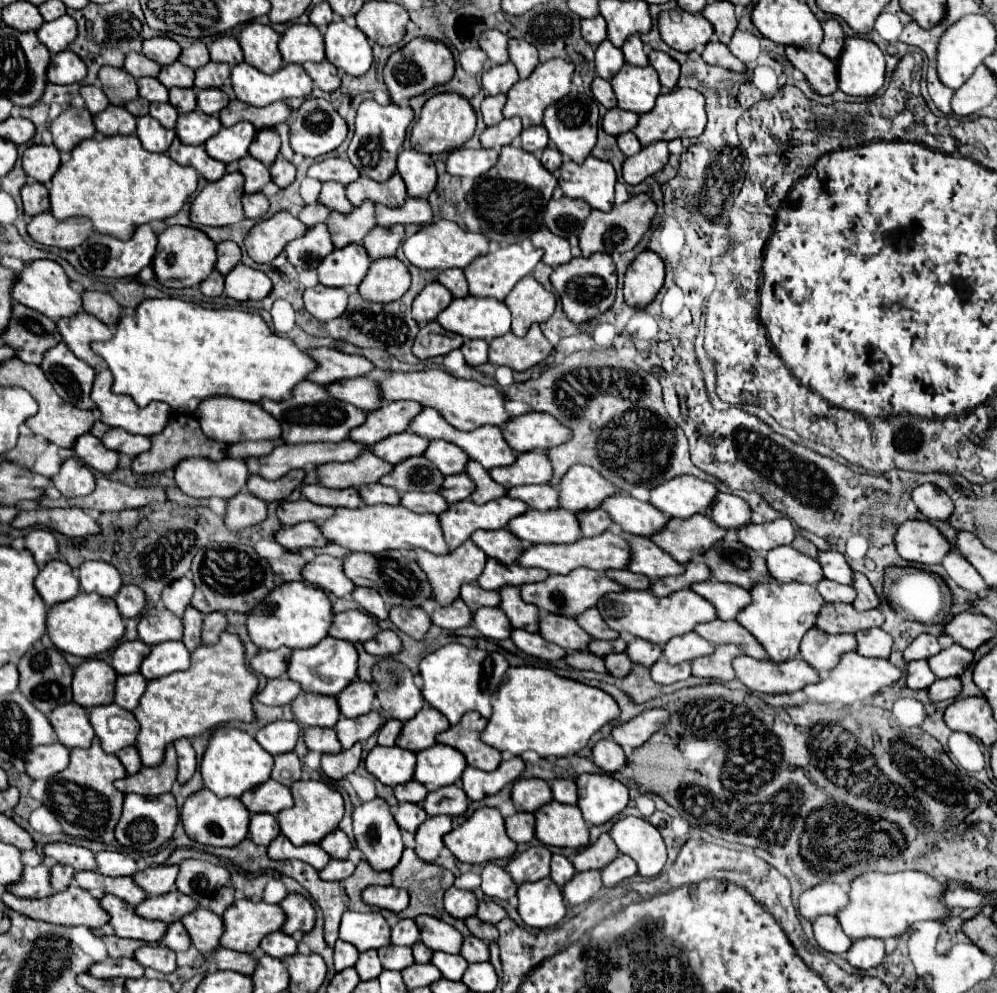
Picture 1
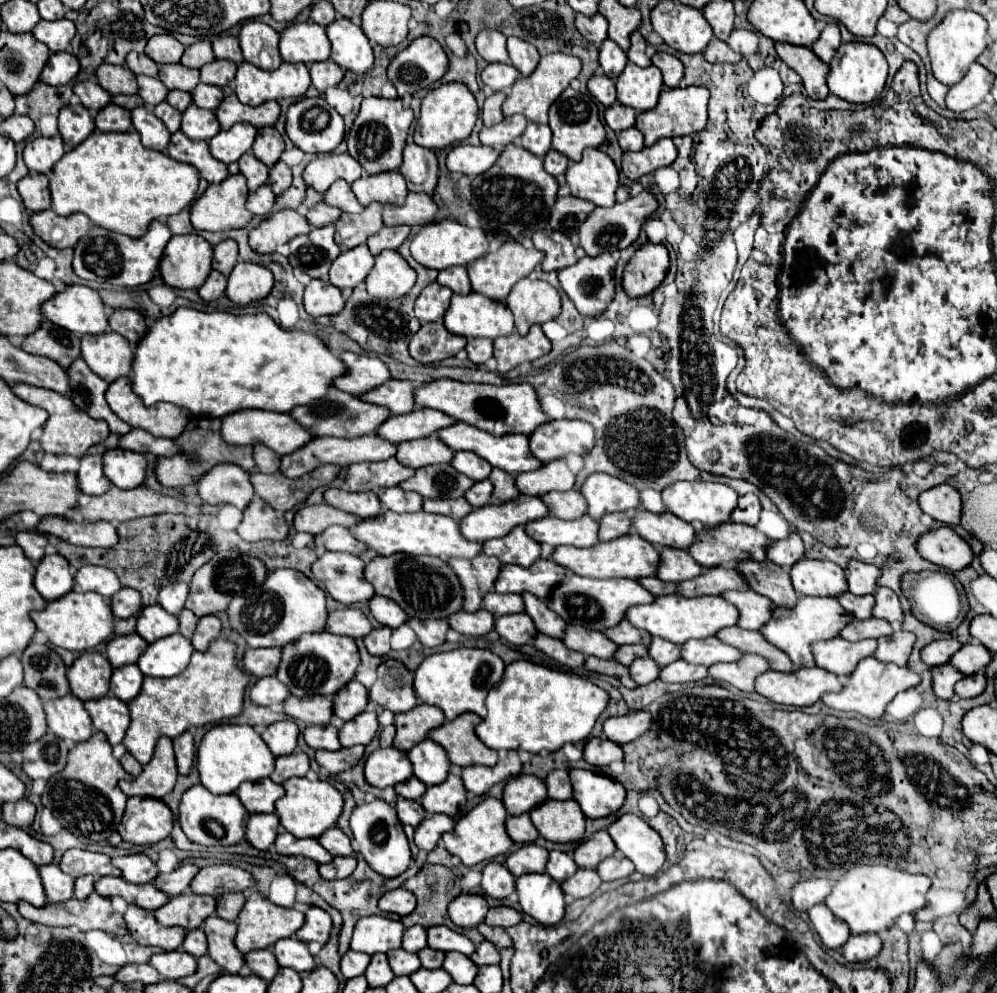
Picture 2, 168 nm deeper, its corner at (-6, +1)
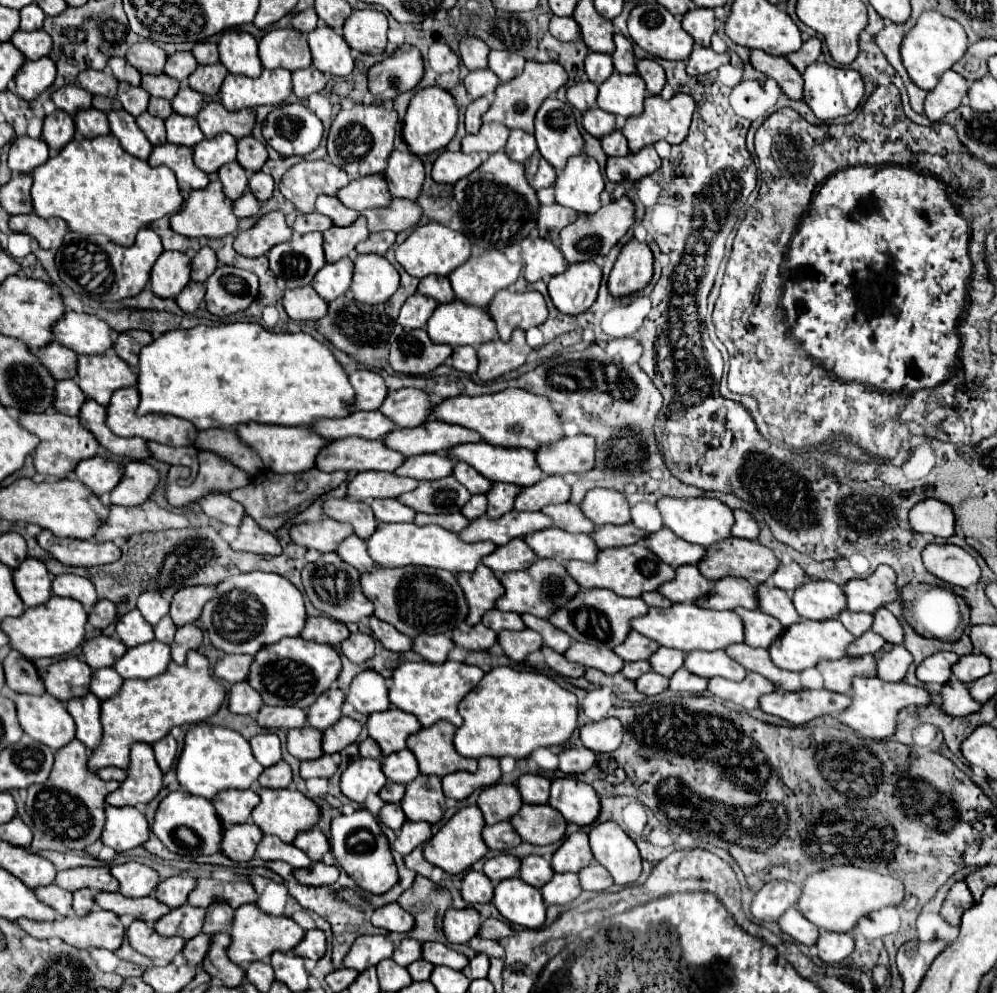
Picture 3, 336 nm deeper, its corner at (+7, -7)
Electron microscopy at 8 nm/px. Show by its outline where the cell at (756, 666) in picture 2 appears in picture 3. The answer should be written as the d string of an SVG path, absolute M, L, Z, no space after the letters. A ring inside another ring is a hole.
M747 673L747 677L743 681L729 681L723 677L713 677L709 679L709 693L721 699L727 699L747 711L757 709L759 707L759 697L773 693L775 687L773 683L769 683L769 679L755 675L755 673Z

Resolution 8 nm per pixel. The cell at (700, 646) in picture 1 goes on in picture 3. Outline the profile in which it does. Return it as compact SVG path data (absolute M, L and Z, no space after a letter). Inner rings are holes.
M689 651L685 655L685 669L689 669L695 675L701 677L725 677L731 681L741 681L745 679L747 671L725 651Z

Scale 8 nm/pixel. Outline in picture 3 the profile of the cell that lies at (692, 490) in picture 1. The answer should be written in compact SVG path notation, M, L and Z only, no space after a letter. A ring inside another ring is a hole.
M663 497L663 499L659 499L657 509L661 511L665 527L671 529L677 537L681 537L689 543L709 547L709 545L719 543L721 539L727 539L731 535L733 511L725 503L721 503L719 499L709 499L709 497L697 497L697 499Z

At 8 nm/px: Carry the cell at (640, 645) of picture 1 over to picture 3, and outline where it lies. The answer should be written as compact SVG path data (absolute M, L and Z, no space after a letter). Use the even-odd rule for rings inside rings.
M661 647L649 659L653 671L663 677L671 677L677 669L681 669L683 661L685 661L685 653L677 651L677 649L669 649L669 647Z

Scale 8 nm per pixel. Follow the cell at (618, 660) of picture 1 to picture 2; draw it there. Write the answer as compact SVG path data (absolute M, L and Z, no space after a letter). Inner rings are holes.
M650 657L634 659L634 663L632 663L628 669L630 669L630 677L632 677L638 685L652 683L652 681L658 677L658 673L660 673L660 667L658 667Z

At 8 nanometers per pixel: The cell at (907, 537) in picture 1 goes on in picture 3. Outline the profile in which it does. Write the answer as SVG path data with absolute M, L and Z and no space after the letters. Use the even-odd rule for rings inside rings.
M927 545L923 563L929 573L957 587L975 587L981 579L977 561L957 545Z

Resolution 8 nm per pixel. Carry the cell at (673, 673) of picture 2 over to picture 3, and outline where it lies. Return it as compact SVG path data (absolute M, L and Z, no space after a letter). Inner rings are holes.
M679 669L669 681L669 689L675 693L697 693L699 695L699 693L707 691L707 683L709 683L709 679L693 675L687 669Z

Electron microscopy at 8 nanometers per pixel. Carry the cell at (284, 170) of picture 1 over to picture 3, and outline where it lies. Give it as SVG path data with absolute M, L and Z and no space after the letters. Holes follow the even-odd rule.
M257 171L249 179L249 189L259 201L267 201L273 195L273 177L263 171Z

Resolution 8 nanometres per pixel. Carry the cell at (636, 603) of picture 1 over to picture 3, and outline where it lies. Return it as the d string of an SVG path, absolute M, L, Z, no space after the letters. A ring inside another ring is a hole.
M675 603L669 609L649 609L647 615L633 619L633 629L641 635L647 635L649 639L661 643L663 647L673 647L679 651L693 651L693 649L725 649L733 643L743 643L743 623L741 617L735 611L711 611L693 603Z

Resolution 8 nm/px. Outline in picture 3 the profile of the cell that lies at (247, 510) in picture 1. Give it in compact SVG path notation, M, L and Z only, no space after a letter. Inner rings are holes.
M245 517L239 527L237 541L231 543L235 551L249 551L259 555L281 555L279 541L269 533L263 531L251 517Z

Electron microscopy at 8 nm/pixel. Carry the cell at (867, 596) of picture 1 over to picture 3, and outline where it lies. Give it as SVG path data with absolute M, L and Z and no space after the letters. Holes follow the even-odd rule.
M885 607L875 613L875 621L873 621L871 629L877 635L881 635L887 643L903 645L903 627L901 627L901 623Z

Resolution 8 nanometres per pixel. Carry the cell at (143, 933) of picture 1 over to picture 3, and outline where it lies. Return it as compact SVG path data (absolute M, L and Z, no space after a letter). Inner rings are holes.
M133 921L127 929L127 937L133 949L151 959L161 959L163 963L171 963L173 957L185 947L185 939L163 937L145 921Z

